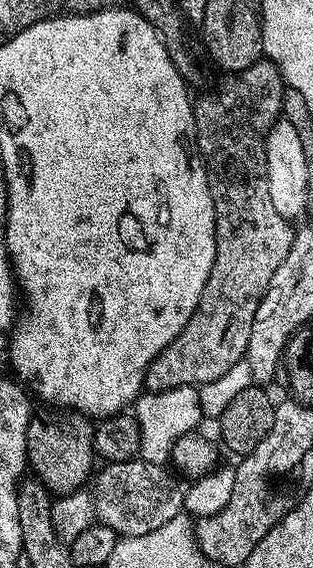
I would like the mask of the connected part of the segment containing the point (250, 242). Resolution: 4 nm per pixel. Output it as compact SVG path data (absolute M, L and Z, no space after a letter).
M262 60L251 64L251 68L243 68L242 70L230 73L218 84L217 90L203 95L201 99L199 97L196 99L193 108L195 124L197 125L197 141L195 146L201 155L201 161L205 163L209 191L211 192L211 200L215 208L215 240L217 241L215 244L215 264L211 264L211 276L207 276L207 284L203 288L203 296L199 300L197 311L191 316L191 320L187 320L183 332L179 332L179 336L175 336L175 340L171 340L171 344L167 344L167 348L163 348L163 352L159 352L159 356L155 356L155 360L147 368L144 389L148 392L162 393L164 390L179 388L180 386L205 388L208 382L219 381L236 362L240 363L244 359L247 352L247 340L251 340L251 324L255 324L255 312L259 312L259 304L271 284L271 276L275 276L275 268L279 268L279 264L283 264L283 256L287 256L287 251L291 249L295 233L294 227L290 225L286 218L279 216L279 212L275 212L275 204L271 204L271 191L267 189L265 137L269 134L269 129L282 117L281 105L283 104L283 96L286 89L285 81L277 65L268 60Z

